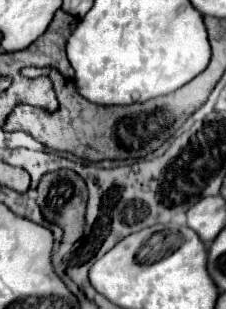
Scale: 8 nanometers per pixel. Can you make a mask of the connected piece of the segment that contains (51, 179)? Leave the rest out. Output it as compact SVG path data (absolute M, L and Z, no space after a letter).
M59 169L43 175L37 187L37 205L47 221L55 221L63 229L61 243L75 243L83 235L85 225L85 205L87 205L87 187L85 181L69 169Z

